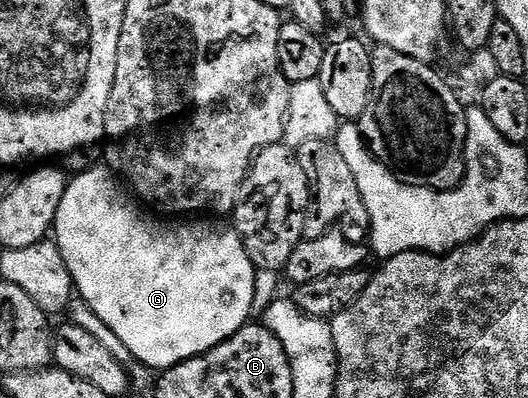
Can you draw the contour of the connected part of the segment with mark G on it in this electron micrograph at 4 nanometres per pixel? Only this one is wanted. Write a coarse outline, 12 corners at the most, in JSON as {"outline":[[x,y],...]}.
{"outline":[[72,176],[54,243],[152,368],[249,323],[258,271],[216,218],[155,220]]}

